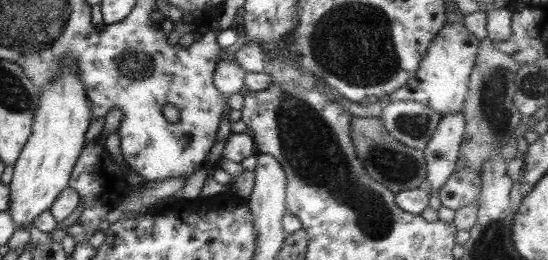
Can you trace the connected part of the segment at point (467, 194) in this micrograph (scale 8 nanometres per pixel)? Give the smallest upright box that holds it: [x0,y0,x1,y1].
[439,168,481,211]

